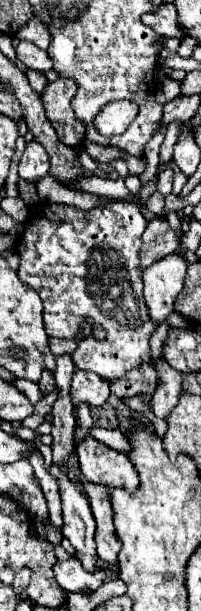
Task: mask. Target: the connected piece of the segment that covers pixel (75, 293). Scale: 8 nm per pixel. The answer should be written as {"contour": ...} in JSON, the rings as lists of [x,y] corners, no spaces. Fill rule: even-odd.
{"contour":[[[109,201],[105,205],[83,211],[73,205],[49,203],[45,207],[31,207],[29,219],[39,223],[23,223],[23,233],[19,237],[17,253],[21,257],[17,275],[19,279],[35,289],[43,301],[43,323],[49,337],[73,339],[77,343],[73,363],[77,369],[93,371],[103,379],[123,377],[131,367],[141,361],[151,361],[149,357],[149,337],[155,329],[147,315],[143,301],[143,281],[139,269],[139,249],[141,233],[147,221],[143,219],[139,207],[127,201]],[[89,323],[93,329],[103,327],[107,337],[101,341],[93,333],[81,337],[81,325]]]}

